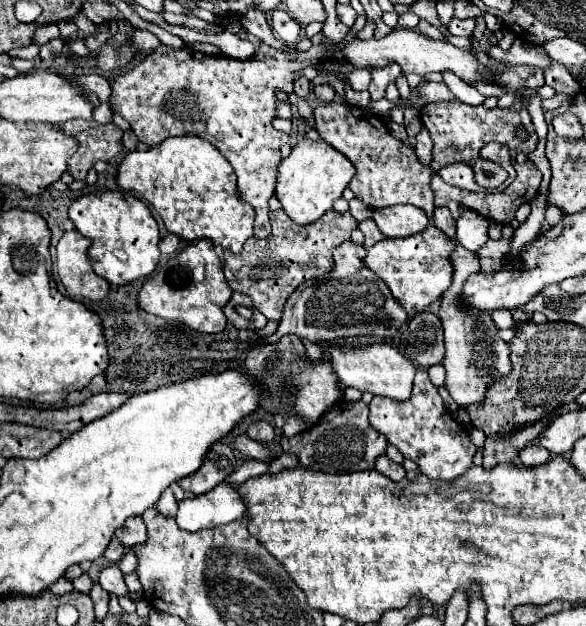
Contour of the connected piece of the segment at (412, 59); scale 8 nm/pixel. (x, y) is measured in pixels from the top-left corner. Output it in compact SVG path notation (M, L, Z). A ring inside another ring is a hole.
M397 28L397 30L393 30L389 36L385 36L381 40L375 40L375 38L371 38L371 40L359 40L359 38L355 38L353 42L347 44L347 48L341 54L343 54L343 60L347 64L353 64L355 68L387 66L391 62L397 62L403 68L405 74L415 72L415 74L423 76L423 74L431 74L431 72L453 70L465 82L477 80L483 72L491 74L491 78L493 78L491 68L485 66L485 64L481 64L467 50L459 50L453 44L447 44L447 42L441 42L441 40L429 40L423 34L419 34L417 30L407 30L407 28Z

